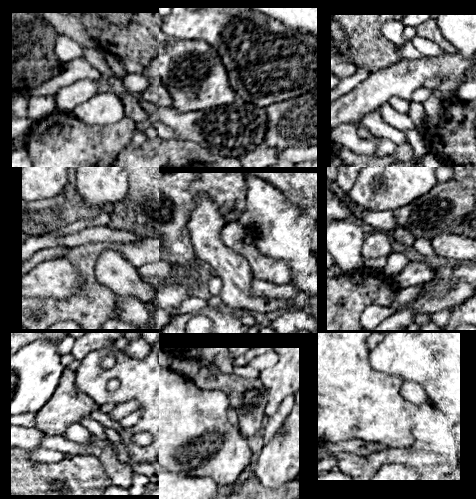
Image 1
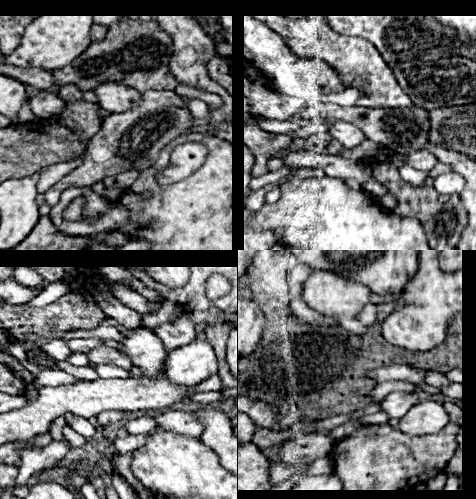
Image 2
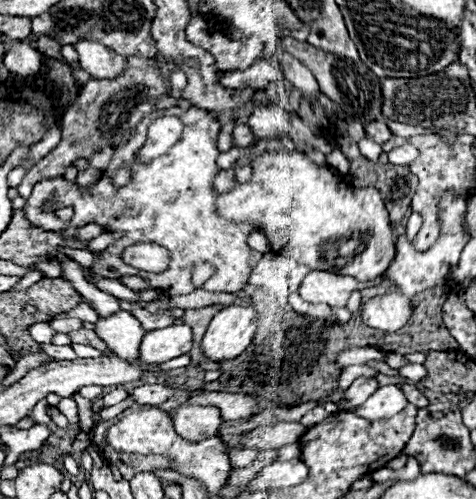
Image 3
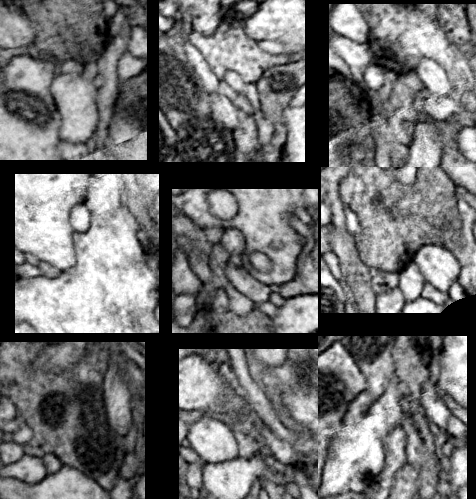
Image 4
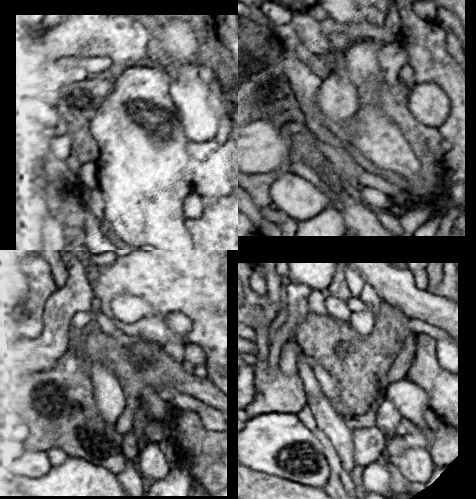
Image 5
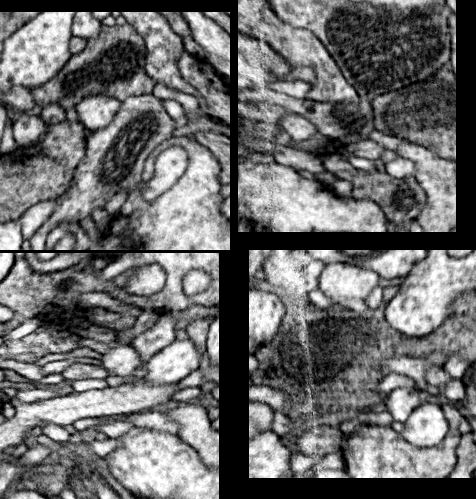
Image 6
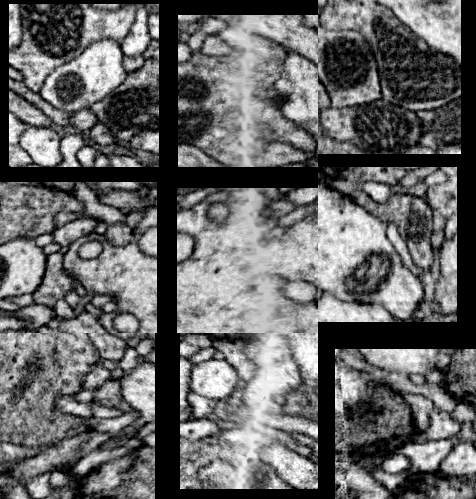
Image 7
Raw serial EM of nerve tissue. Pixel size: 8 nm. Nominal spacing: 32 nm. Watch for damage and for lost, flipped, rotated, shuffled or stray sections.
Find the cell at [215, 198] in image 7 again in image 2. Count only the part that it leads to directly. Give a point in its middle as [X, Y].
[196, 220]

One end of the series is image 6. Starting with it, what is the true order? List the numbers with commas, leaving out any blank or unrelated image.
6, 2, 3, 5, 1, 4, 7

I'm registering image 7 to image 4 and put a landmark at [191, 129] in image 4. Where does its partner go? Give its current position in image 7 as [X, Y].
[408, 125]

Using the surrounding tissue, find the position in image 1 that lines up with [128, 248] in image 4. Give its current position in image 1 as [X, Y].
[373, 429]

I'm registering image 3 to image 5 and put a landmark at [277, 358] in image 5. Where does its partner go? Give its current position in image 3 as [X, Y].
[51, 256]

